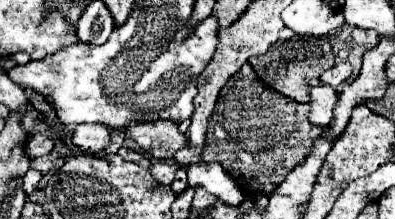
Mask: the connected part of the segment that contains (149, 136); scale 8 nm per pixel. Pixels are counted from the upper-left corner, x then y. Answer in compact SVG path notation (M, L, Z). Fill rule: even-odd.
M169 120L145 124L133 122L133 126L127 126L127 136L133 138L153 158L161 160L173 158L173 154L187 144L185 134L181 134L177 124L171 124Z

